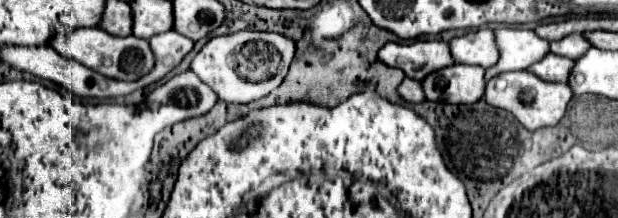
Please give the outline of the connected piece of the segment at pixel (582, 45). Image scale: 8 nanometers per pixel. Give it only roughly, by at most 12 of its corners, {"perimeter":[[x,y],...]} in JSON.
{"perimeter":[[582,34],[550,42],[550,52],[578,58],[590,48]]}

